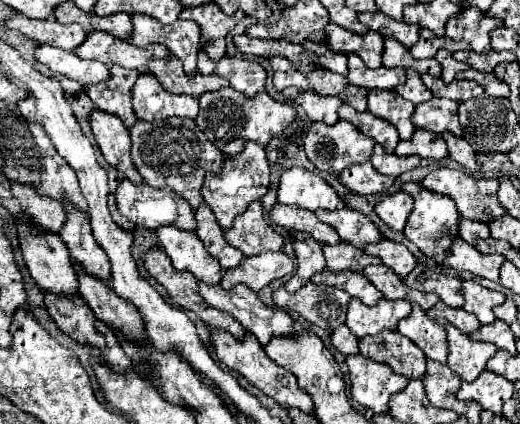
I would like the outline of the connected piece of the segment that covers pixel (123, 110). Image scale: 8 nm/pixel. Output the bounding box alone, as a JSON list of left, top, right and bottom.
[86,65,138,127]

